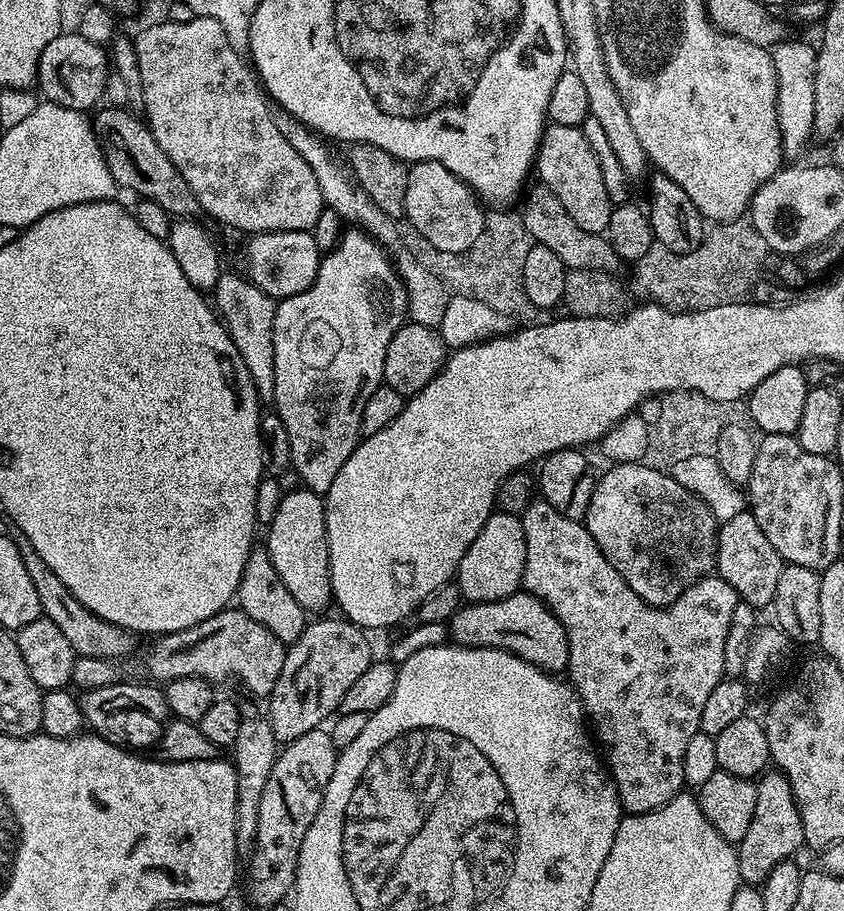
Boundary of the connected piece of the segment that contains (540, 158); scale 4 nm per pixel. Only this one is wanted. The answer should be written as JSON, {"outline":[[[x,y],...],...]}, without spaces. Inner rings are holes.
{"outline":[[[549,123],[540,140],[534,168],[537,173],[540,171],[539,183],[545,184],[550,190],[554,190],[558,202],[562,202],[562,206],[566,206],[570,218],[574,218],[574,222],[578,222],[578,226],[582,226],[582,230],[601,234],[607,233],[610,214],[614,205],[612,199],[606,194],[606,185],[602,182],[602,170],[598,167],[598,160],[594,158],[594,152],[590,150],[590,144],[586,142],[583,127],[575,128],[574,126],[558,126]]]}

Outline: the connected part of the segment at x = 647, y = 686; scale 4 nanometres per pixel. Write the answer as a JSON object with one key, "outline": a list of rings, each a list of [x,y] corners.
{"outline":[[[534,498],[528,504],[528,509],[520,516],[522,530],[526,534],[526,566],[524,567],[523,591],[531,596],[537,596],[550,611],[556,615],[558,622],[566,630],[568,639],[568,666],[566,669],[567,683],[571,684],[576,697],[580,699],[580,705],[584,707],[584,715],[589,721],[596,723],[595,739],[602,749],[606,767],[616,784],[616,794],[620,807],[628,814],[642,814],[650,810],[658,810],[670,802],[670,798],[679,796],[685,787],[682,774],[682,758],[686,754],[686,745],[690,738],[700,731],[700,719],[702,718],[702,706],[706,706],[706,698],[710,698],[710,690],[718,686],[725,679],[724,663],[726,662],[726,634],[730,634],[730,618],[734,614],[734,606],[738,597],[734,586],[726,582],[718,574],[701,575],[700,580],[694,582],[686,591],[668,607],[652,607],[643,601],[634,590],[626,584],[622,574],[618,574],[614,566],[603,556],[602,550],[594,542],[585,525],[578,520],[571,520],[558,510],[550,507],[543,498]]]}

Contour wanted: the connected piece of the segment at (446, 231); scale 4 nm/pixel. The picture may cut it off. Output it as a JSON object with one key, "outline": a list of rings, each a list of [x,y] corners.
{"outline":[[[418,160],[408,169],[404,216],[414,226],[414,230],[418,230],[418,234],[422,238],[426,238],[426,242],[430,242],[432,248],[437,248],[440,252],[465,252],[478,238],[478,234],[482,234],[486,208],[476,193],[466,186],[466,182],[462,182],[454,174],[450,174],[450,170],[446,170],[446,166],[433,160]]]}

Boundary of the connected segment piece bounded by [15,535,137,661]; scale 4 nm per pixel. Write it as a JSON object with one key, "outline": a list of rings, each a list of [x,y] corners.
{"outline":[[[17,535],[15,542],[22,554],[22,563],[26,565],[30,578],[34,578],[34,590],[38,590],[41,613],[47,616],[50,622],[54,622],[54,626],[58,626],[58,630],[62,630],[62,635],[69,640],[70,646],[74,646],[77,657],[93,656],[115,661],[117,658],[126,658],[124,656],[131,654],[132,647],[135,646],[137,640],[133,633],[128,632],[125,628],[114,626],[110,622],[98,618],[90,610],[86,610],[82,606],[82,602],[78,602],[78,598],[74,598],[74,594],[70,594],[70,590],[66,590],[66,586],[62,586],[62,578],[58,578],[58,574],[54,574],[54,570],[50,570],[50,566],[46,566],[46,562],[42,562],[42,558],[38,558],[34,546],[30,546],[28,539]]]}

